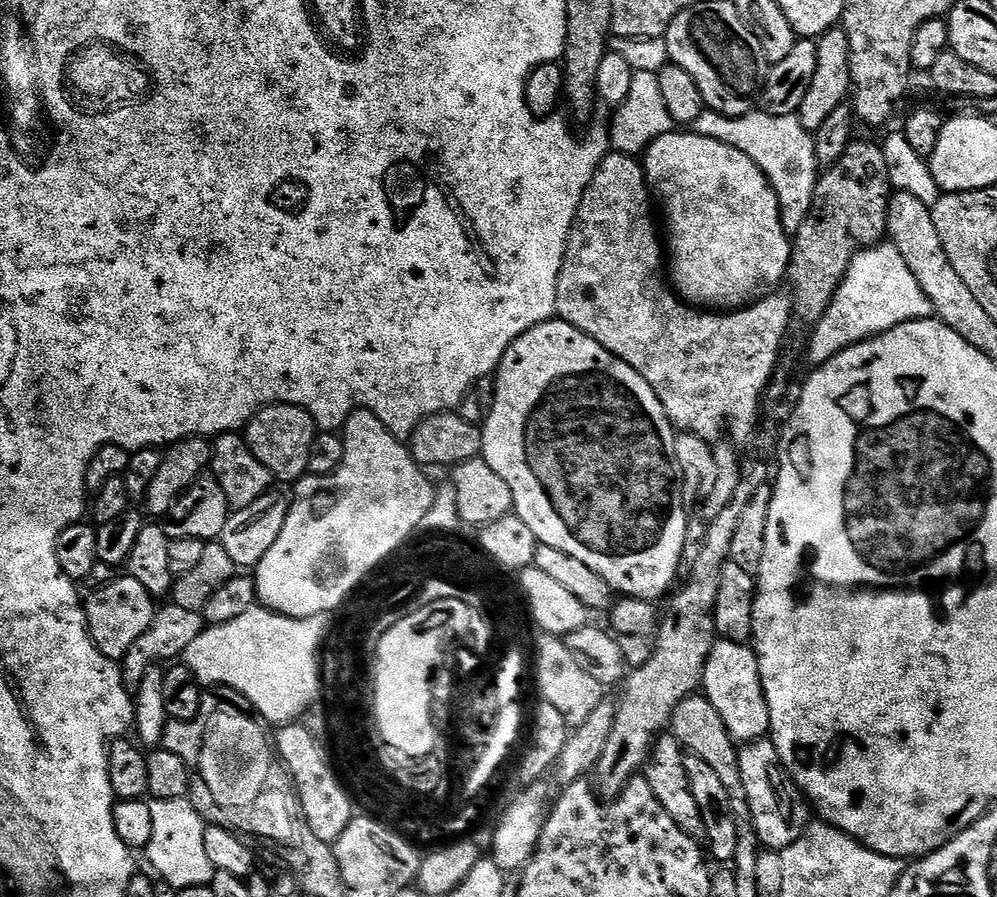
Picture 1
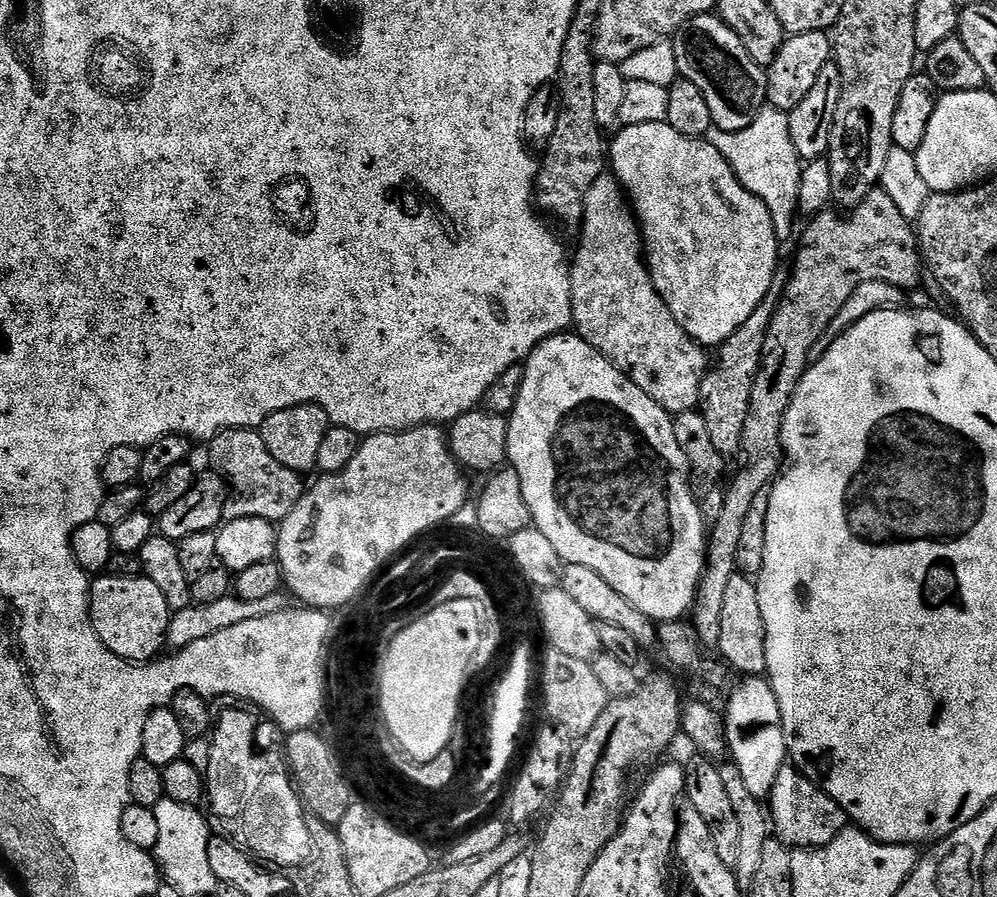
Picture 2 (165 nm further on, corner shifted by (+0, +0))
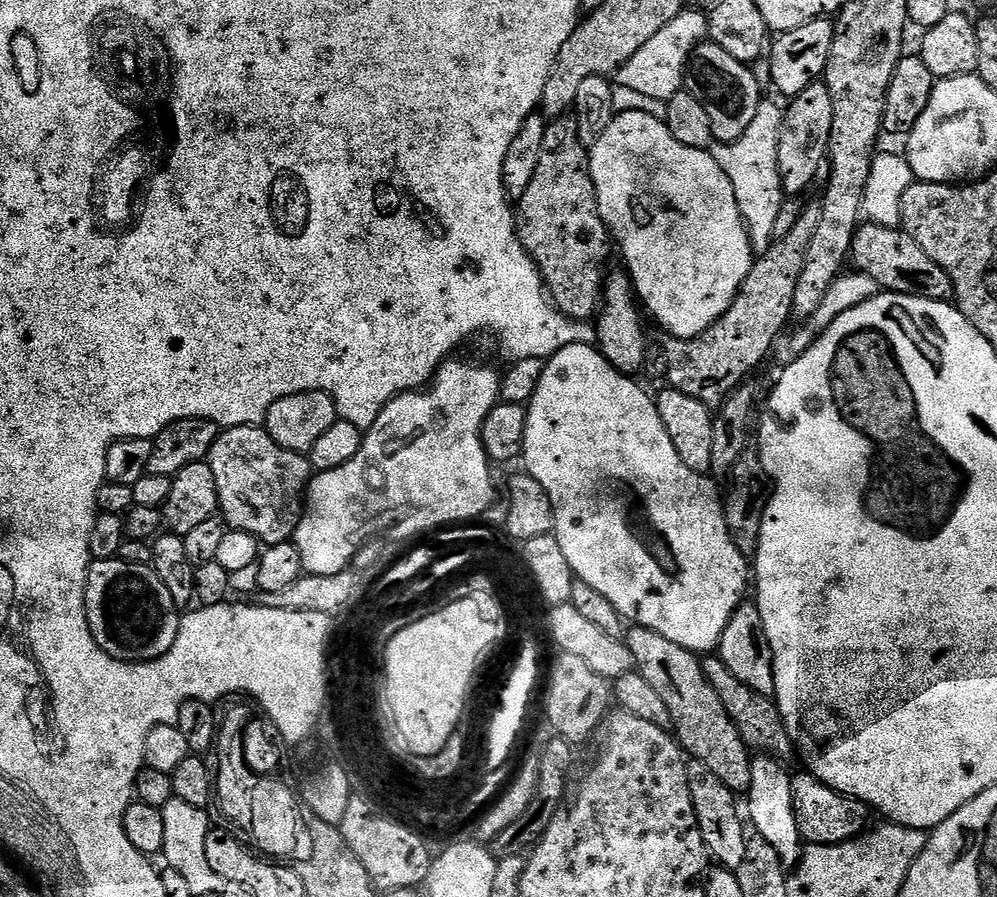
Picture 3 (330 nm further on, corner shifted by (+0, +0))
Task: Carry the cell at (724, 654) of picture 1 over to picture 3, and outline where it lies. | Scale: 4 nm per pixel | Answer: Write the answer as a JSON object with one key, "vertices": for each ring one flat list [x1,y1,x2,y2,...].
{"vertices":[[763,754,757,755,752,762,750,770,750,786,746,793,748,799,748,812,746,808,746,816,754,827,755,835,766,838,766,842,770,842,770,846,774,846,774,850,778,854,778,858,783,862,785,869,795,869,800,862,800,856,805,850,805,845,800,839,800,831,798,830,798,822,794,814,794,806,792,805,792,776,783,768,779,759]]}

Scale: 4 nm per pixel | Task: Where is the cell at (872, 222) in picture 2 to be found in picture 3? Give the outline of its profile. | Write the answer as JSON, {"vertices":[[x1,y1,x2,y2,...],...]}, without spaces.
{"vertices":[[861,223,852,243,850,264,857,272,864,272,885,292,897,292,918,298,951,301,954,296,952,279,934,262,929,254,910,238,903,227,887,228,877,224]]}

